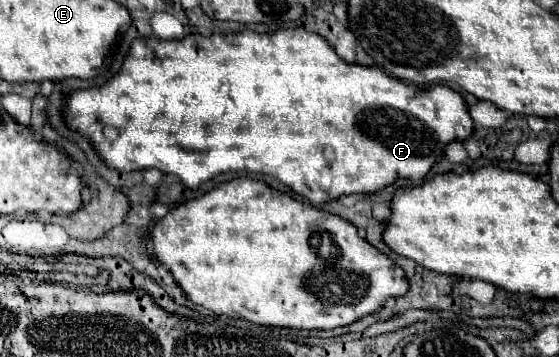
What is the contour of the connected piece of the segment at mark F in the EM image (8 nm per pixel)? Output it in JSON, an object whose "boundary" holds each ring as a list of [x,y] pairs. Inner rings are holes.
{"boundary":[[[281,30],[273,34],[257,34],[257,32],[243,32],[243,34],[189,34],[181,40],[159,40],[159,38],[141,38],[135,40],[129,56],[123,62],[121,72],[111,78],[107,84],[99,88],[89,88],[89,90],[77,90],[67,98],[65,104],[65,122],[73,128],[85,134],[95,150],[101,154],[103,162],[109,168],[115,168],[119,172],[133,172],[133,170],[147,170],[147,168],[157,168],[165,174],[177,176],[187,188],[197,190],[203,182],[215,178],[221,172],[259,172],[259,174],[269,174],[277,180],[281,180],[285,186],[291,190],[303,194],[309,198],[313,204],[325,204],[333,202],[339,196],[345,194],[373,194],[389,184],[393,184],[397,178],[407,178],[407,180],[421,180],[433,164],[443,156],[445,146],[455,142],[455,140],[467,140],[473,134],[473,120],[469,116],[469,108],[463,100],[463,96],[449,86],[437,84],[431,88],[417,88],[409,86],[397,78],[387,76],[379,68],[369,68],[361,64],[347,64],[343,58],[337,56],[337,52],[327,44],[325,38],[319,34],[311,34],[305,30]],[[331,146],[335,152],[333,162],[329,162],[323,156],[323,150]]]}

